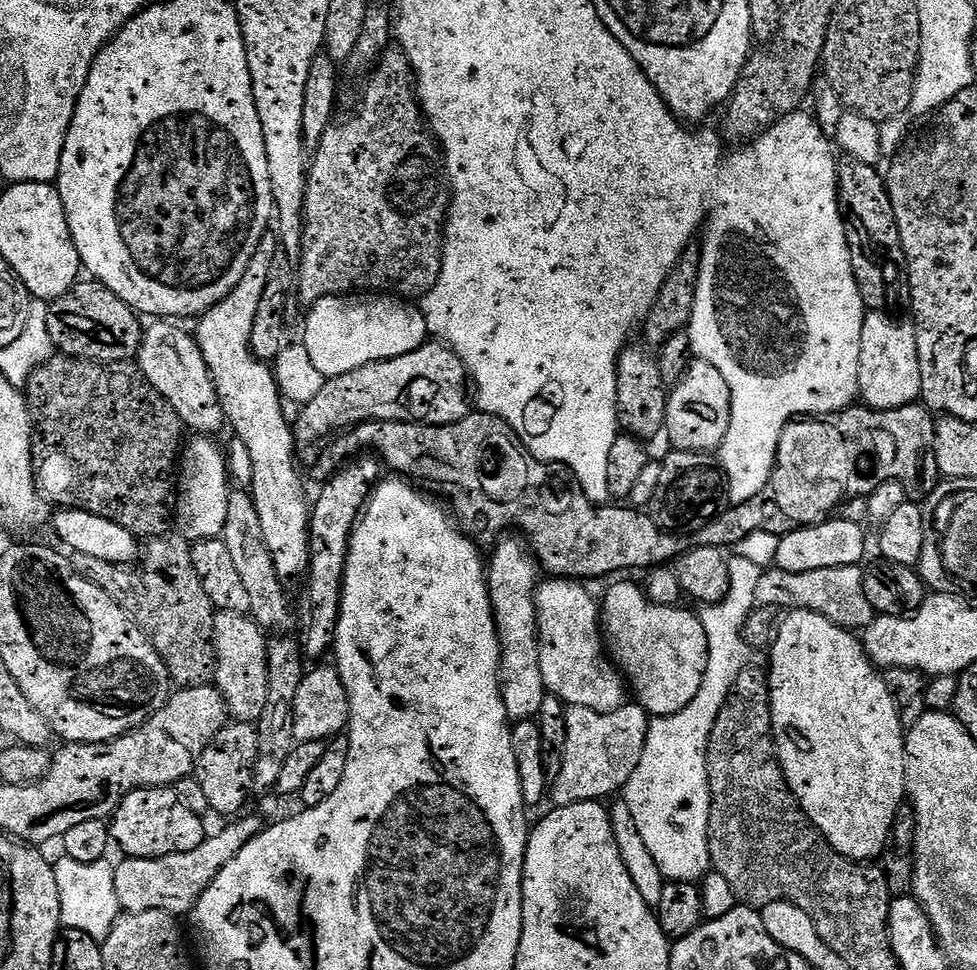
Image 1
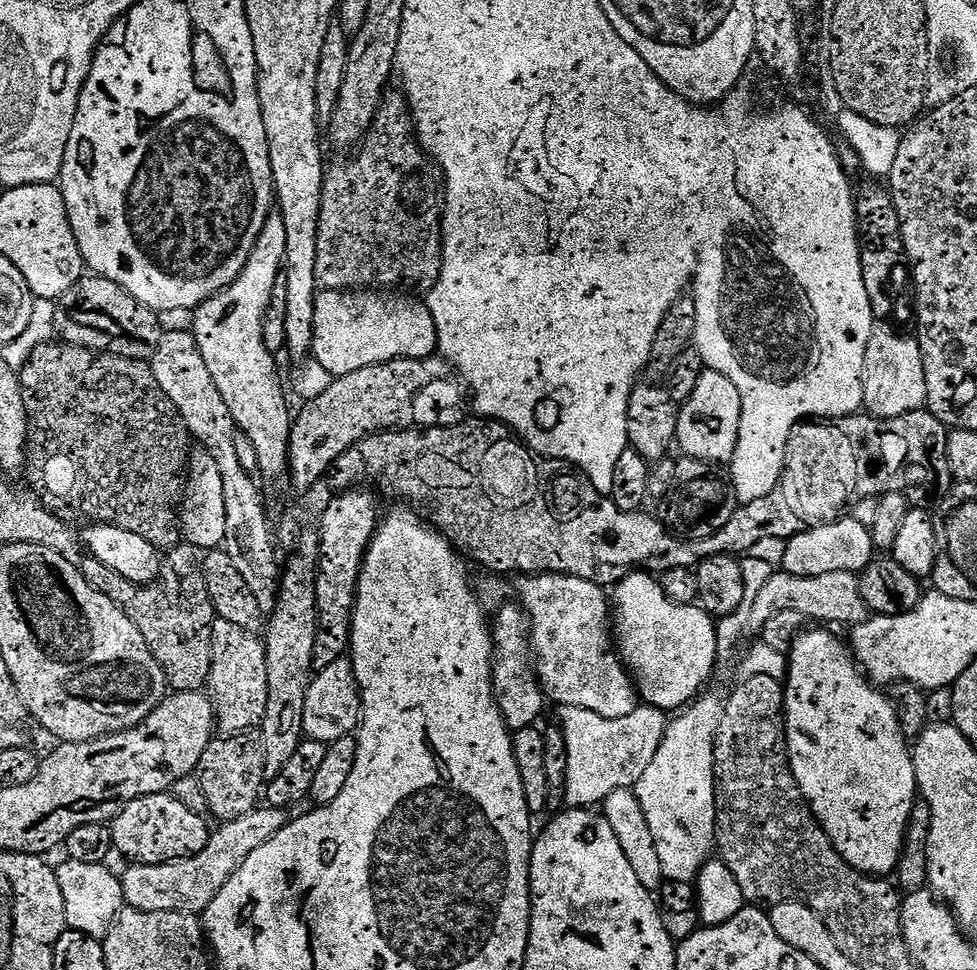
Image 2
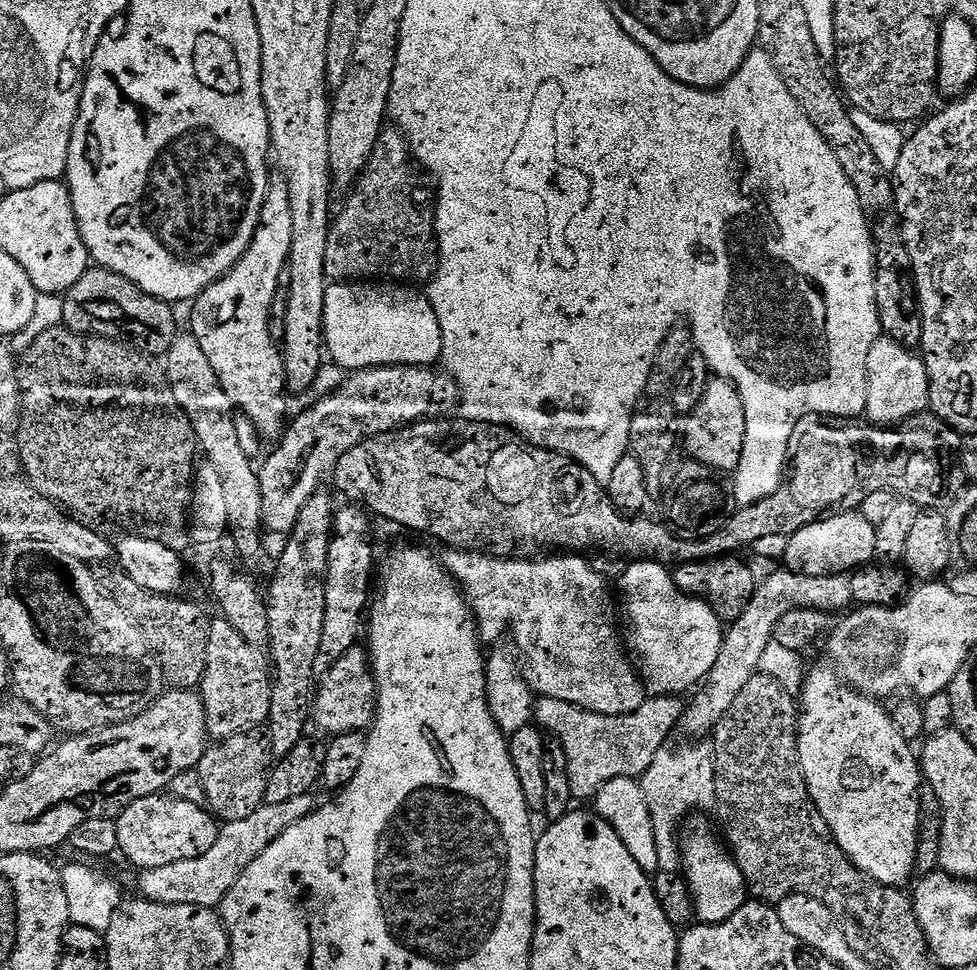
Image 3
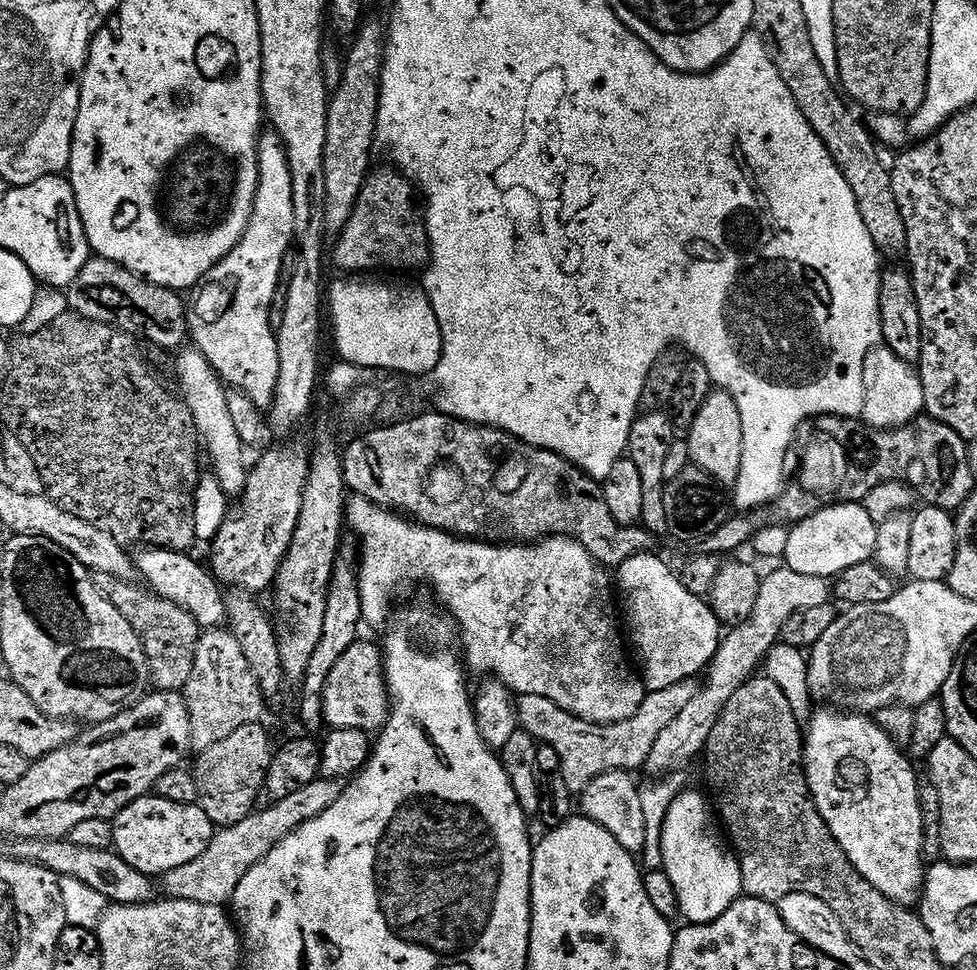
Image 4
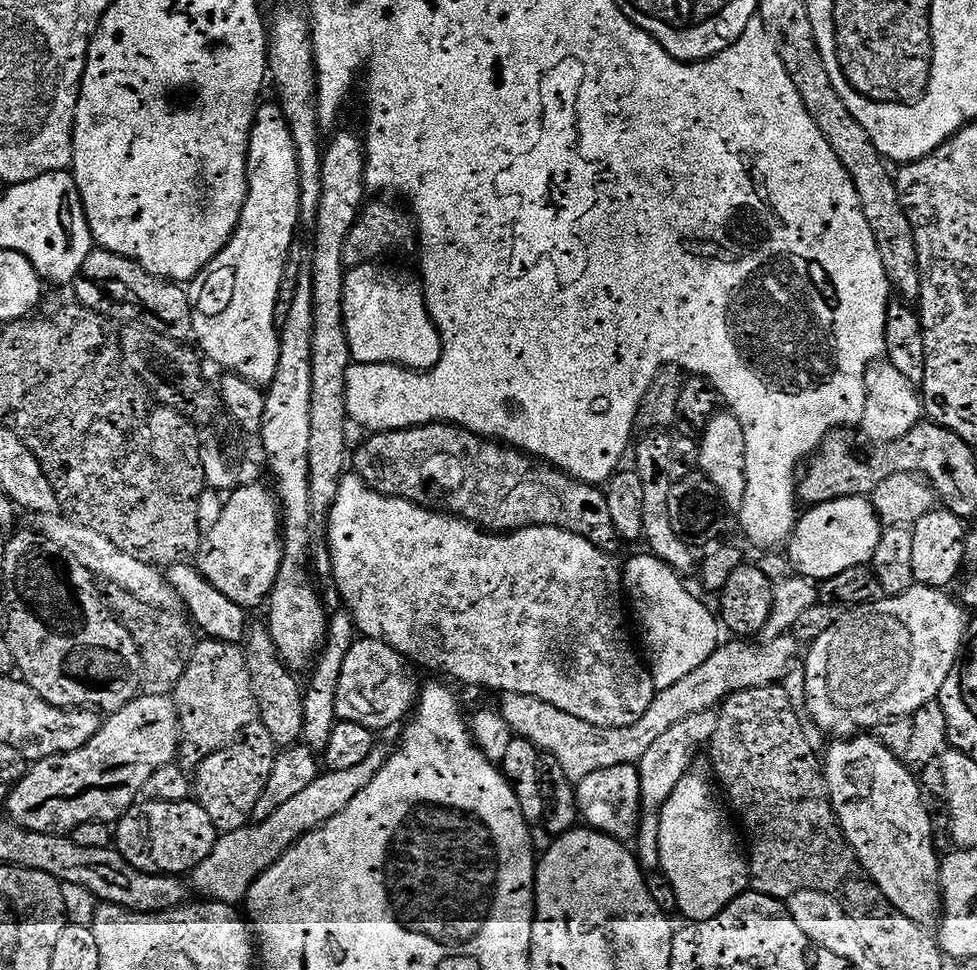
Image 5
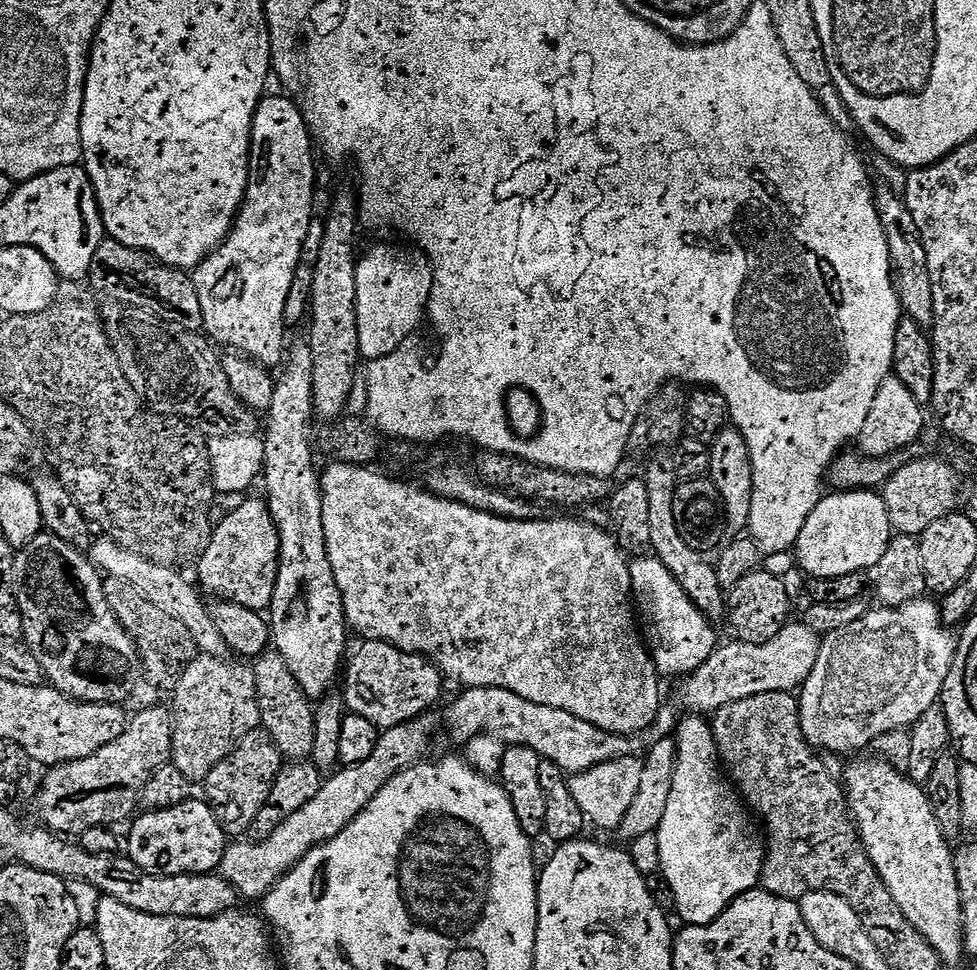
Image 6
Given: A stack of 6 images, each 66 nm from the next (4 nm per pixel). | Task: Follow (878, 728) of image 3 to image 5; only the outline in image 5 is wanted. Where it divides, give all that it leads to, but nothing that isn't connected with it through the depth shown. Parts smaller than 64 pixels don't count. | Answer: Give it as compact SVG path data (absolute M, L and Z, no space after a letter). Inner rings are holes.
M861 734L851 738L840 738L828 748L828 753L822 756L822 779L824 787L828 793L828 799L832 801L832 811L839 823L840 829L844 831L849 846L856 851L856 859L860 861L863 871L868 879L873 880L882 890L882 894L889 900L896 909L906 918L925 926L932 926L937 923L938 917L942 912L942 897L940 895L940 862L941 857L936 856L936 844L932 841L932 820L928 817L928 808L924 805L924 800L920 797L920 788L916 785L913 769L904 763L903 759L895 757L894 754L879 743L872 734Z

